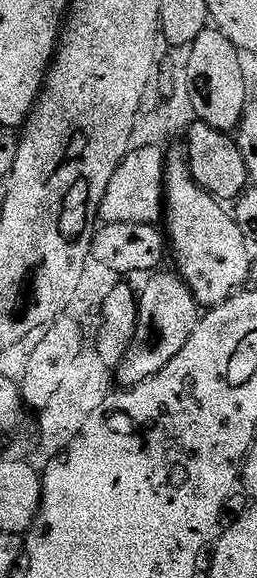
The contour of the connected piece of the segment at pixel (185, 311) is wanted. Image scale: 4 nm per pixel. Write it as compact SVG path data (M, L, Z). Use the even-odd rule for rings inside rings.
M154 272L148 278L150 281L146 283L145 290L140 290L137 298L135 335L129 350L115 366L115 381L122 390L133 389L159 375L159 371L163 371L163 367L167 367L167 363L171 363L171 359L175 359L175 355L187 347L187 339L191 339L197 326L199 306L187 283L176 272L163 272Z

